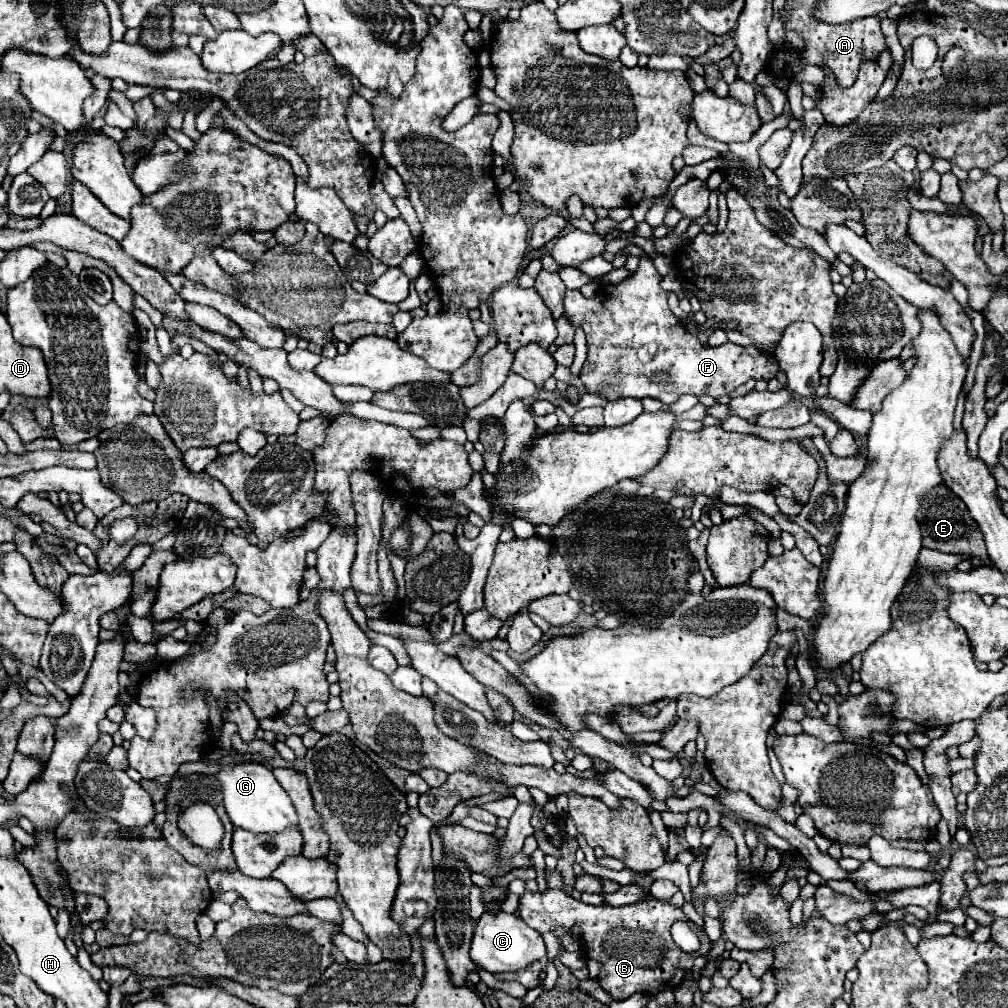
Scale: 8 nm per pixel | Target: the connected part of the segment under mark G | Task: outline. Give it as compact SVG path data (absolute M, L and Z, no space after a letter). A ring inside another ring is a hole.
M239 763L233 767L225 767L217 773L217 779L223 787L223 803L227 815L235 827L241 827L251 833L267 833L277 835L283 829L299 827L299 815L291 797L283 791L279 781L275 779L273 771L261 763Z

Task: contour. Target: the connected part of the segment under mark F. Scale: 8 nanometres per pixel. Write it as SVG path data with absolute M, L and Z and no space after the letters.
M641 255L639 269L623 279L619 285L603 285L597 295L586 298L581 291L566 291L564 311L573 326L581 326L587 335L587 359L581 369L581 381L591 395L617 401L621 397L645 399L653 397L665 405L675 403L681 395L711 395L723 397L743 385L747 379L773 379L779 371L775 357L763 355L755 347L741 347L735 343L723 343L719 347L701 345L701 341L679 323L667 305L667 291L661 287L663 275L655 269L649 257Z

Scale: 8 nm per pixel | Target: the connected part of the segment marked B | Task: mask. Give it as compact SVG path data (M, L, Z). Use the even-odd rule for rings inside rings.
M547 889L547 891L525 891L521 897L519 897L519 913L521 913L521 919L533 927L535 931L543 933L543 931L553 931L557 925L567 925L569 929L579 923L581 925L581 939L587 943L587 951L585 955L589 959L599 959L603 963L603 969L599 973L599 983L601 987L611 993L615 999L627 999L631 997L633 993L647 993L647 995L657 995L659 991L665 991L665 989L675 989L681 979L683 979L683 973L687 969L693 967L693 959L699 957L699 955L707 955L711 951L711 941L705 933L705 929L699 929L693 921L687 919L687 915L683 913L683 909L667 903L667 901L659 901L659 899L651 899L651 901L637 901L637 903L631 903L627 907L607 907L607 905L599 905L599 907L593 907L593 905L587 905L583 901L577 901L569 895L565 895L561 889ZM673 921L687 921L691 925L691 929L699 935L701 939L701 949L695 951L695 953L683 953L675 941L671 939L669 935L669 929L673 925Z

